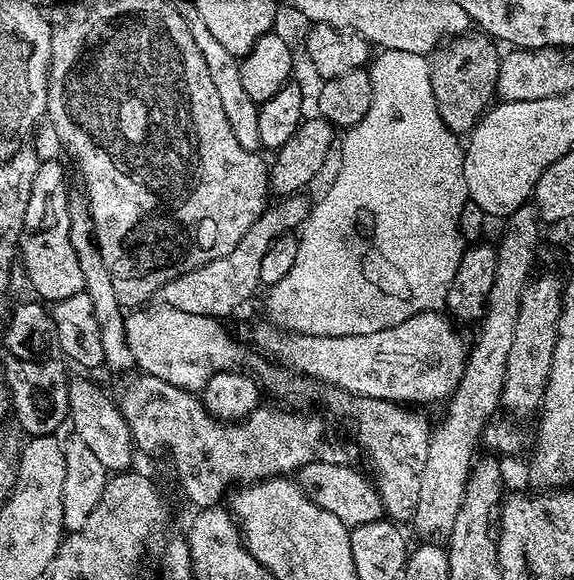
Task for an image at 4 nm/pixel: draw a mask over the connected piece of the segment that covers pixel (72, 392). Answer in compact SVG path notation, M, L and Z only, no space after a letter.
M89 378L68 379L69 388L69 417L68 421L73 422L72 433L87 448L91 448L92 454L99 459L106 471L118 472L128 471L134 464L135 443L133 433L129 431L129 425L124 416L121 415L121 407L116 401L113 402L92 382Z

